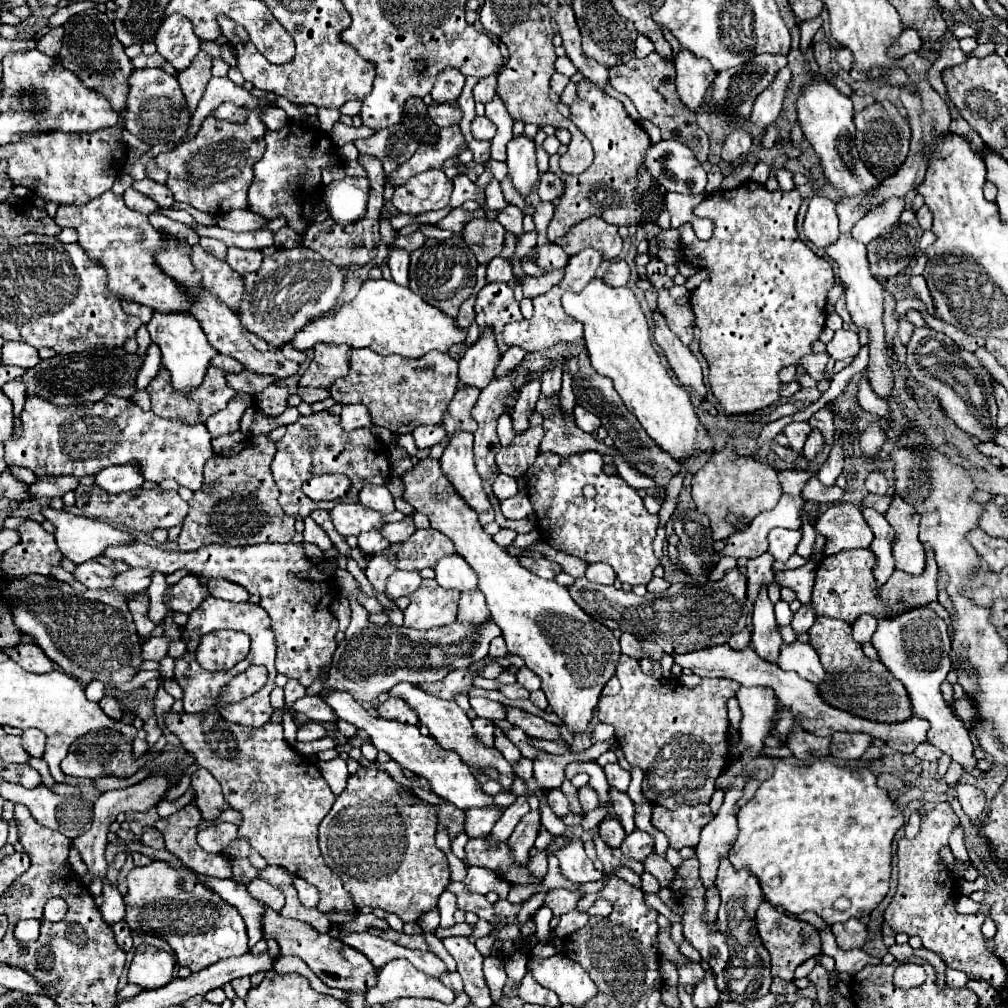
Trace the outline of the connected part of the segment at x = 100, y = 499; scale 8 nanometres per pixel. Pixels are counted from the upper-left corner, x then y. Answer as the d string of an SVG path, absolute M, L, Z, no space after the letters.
M79 486L75 490L77 508L89 516L89 518L107 518L121 522L133 530L141 532L153 532L155 528L173 528L175 524L181 524L187 516L189 504L175 492L175 490L163 490L159 486L155 488L137 488L133 492L121 492L121 494L107 494L99 486Z

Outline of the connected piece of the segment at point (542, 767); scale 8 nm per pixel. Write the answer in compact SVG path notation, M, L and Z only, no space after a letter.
M543 752L543 756L537 756L537 760L533 760L533 772L535 778L539 782L539 786L543 790L551 790L551 788L559 788L565 780L565 758L575 758L573 752L567 754L547 754Z

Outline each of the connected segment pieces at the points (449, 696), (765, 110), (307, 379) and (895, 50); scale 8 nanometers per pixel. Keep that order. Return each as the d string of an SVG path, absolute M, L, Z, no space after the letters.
M489 658L477 662L477 664L471 664L469 668L459 668L459 670L453 670L449 672L449 676L445 676L441 682L433 682L433 684L421 684L421 688L427 692L427 694L435 694L435 696L441 696L445 700L453 700L455 694L467 694L469 688L473 686L473 672L475 670L481 670L485 662L491 662Z
M787 66L781 68L777 72L775 80L755 98L755 104L753 104L753 110L751 110L753 124L767 128L779 116L781 104L783 104L783 98L785 98L785 90L787 90L791 78L791 70Z
M317 344L315 358L301 376L299 386L331 388L337 378L349 372L349 350L347 344Z
M905 30L905 32L899 36L899 40L891 46L889 54L895 56L895 58L903 58L905 54L909 54L909 52L917 52L919 48L921 48L921 38L917 36L917 32L913 32L913 30Z

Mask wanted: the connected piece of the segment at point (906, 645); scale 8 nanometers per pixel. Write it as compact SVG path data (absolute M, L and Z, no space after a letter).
M929 606L911 608L909 612L901 612L899 616L877 618L877 630L871 638L871 644L877 650L879 660L907 688L913 712L919 718L931 722L929 742L943 750L947 756L951 756L951 760L959 762L961 768L965 768L971 776L983 776L983 772L977 768L977 758L973 756L975 748L971 744L967 726L951 712L939 690L941 682L947 678L947 672L951 668L949 660L951 640L947 634L945 620L941 620Z

